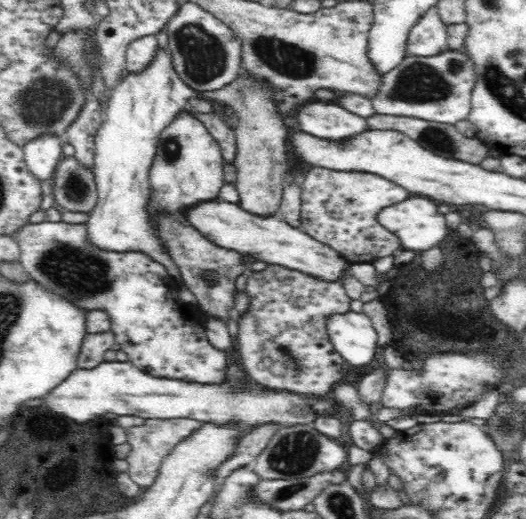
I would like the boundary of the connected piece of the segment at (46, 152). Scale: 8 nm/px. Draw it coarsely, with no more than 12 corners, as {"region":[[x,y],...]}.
{"region":[[42,137],[23,151],[29,172],[51,180],[64,154],[63,140]]}

